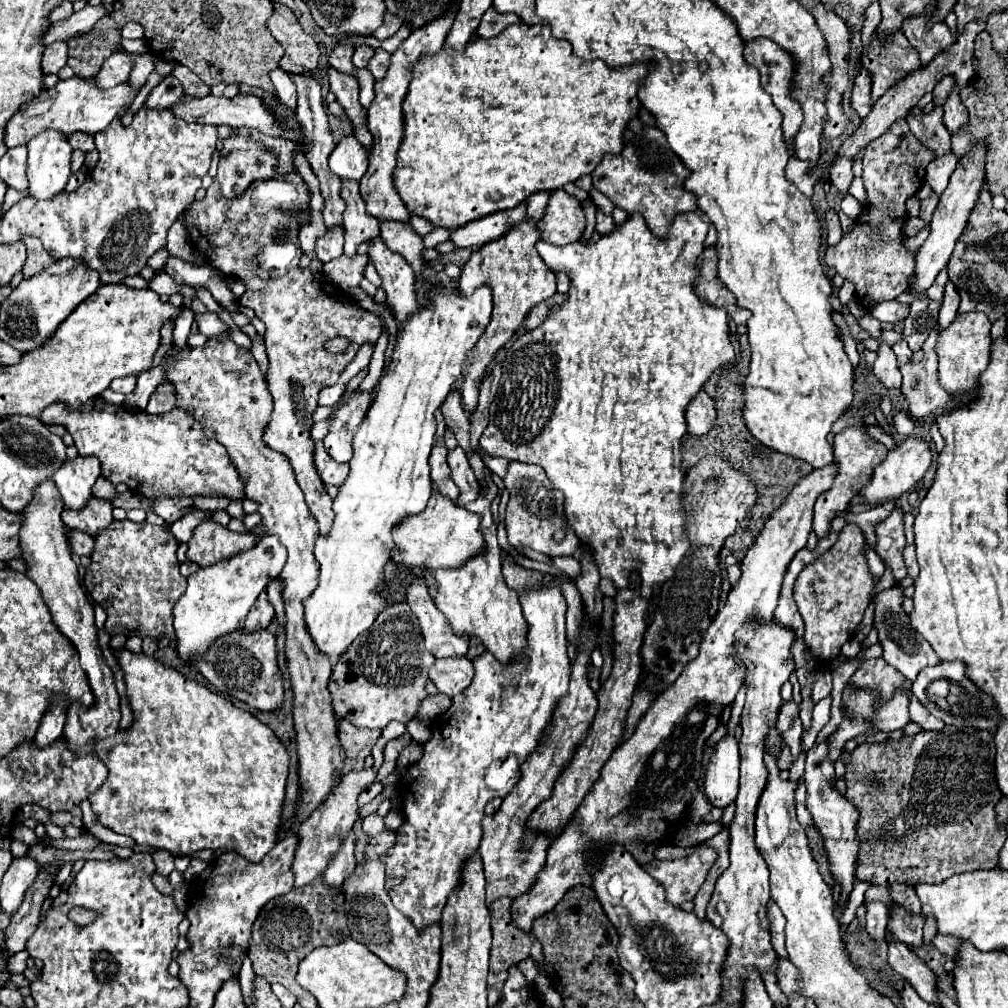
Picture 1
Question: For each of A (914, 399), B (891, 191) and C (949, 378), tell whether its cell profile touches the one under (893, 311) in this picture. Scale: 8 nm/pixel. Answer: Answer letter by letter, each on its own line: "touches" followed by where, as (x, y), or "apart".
A: touches (902, 302)
B: touches (881, 301)
C: apart

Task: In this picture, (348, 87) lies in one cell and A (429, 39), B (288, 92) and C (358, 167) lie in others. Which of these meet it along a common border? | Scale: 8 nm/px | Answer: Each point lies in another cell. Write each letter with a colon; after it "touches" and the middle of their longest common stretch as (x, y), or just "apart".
A: touches (369, 130)
B: apart
C: touches (359, 141)

